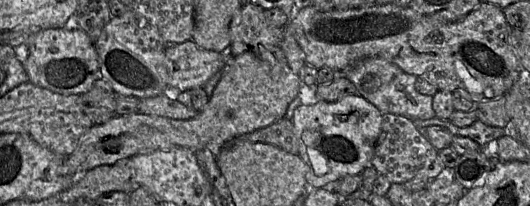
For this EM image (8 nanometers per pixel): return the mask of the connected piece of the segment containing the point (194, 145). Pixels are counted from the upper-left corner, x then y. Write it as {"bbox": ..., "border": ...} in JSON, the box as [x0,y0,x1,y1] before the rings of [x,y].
{"bbox":[65,45,301,174],"border":[[[264,45],[259,55],[244,52],[230,57],[226,54],[226,64],[221,71],[221,79],[217,83],[206,106],[191,119],[171,119],[162,116],[131,113],[115,115],[103,124],[94,124],[81,138],[73,153],[65,158],[67,174],[79,174],[100,165],[112,165],[122,159],[130,159],[139,154],[159,149],[184,147],[199,151],[210,143],[229,143],[236,137],[267,127],[285,117],[289,104],[297,97],[301,78],[288,65],[280,46]]]}

